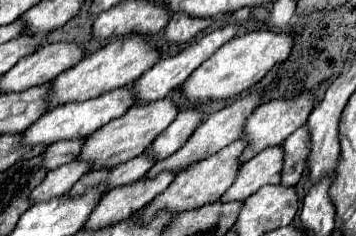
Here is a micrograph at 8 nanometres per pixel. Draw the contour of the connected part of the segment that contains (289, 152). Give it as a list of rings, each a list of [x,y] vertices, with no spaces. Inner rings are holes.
[[[299,127],[293,135],[289,135],[283,143],[283,173],[281,185],[293,187],[305,169],[305,159],[309,155],[309,131],[307,127]]]

